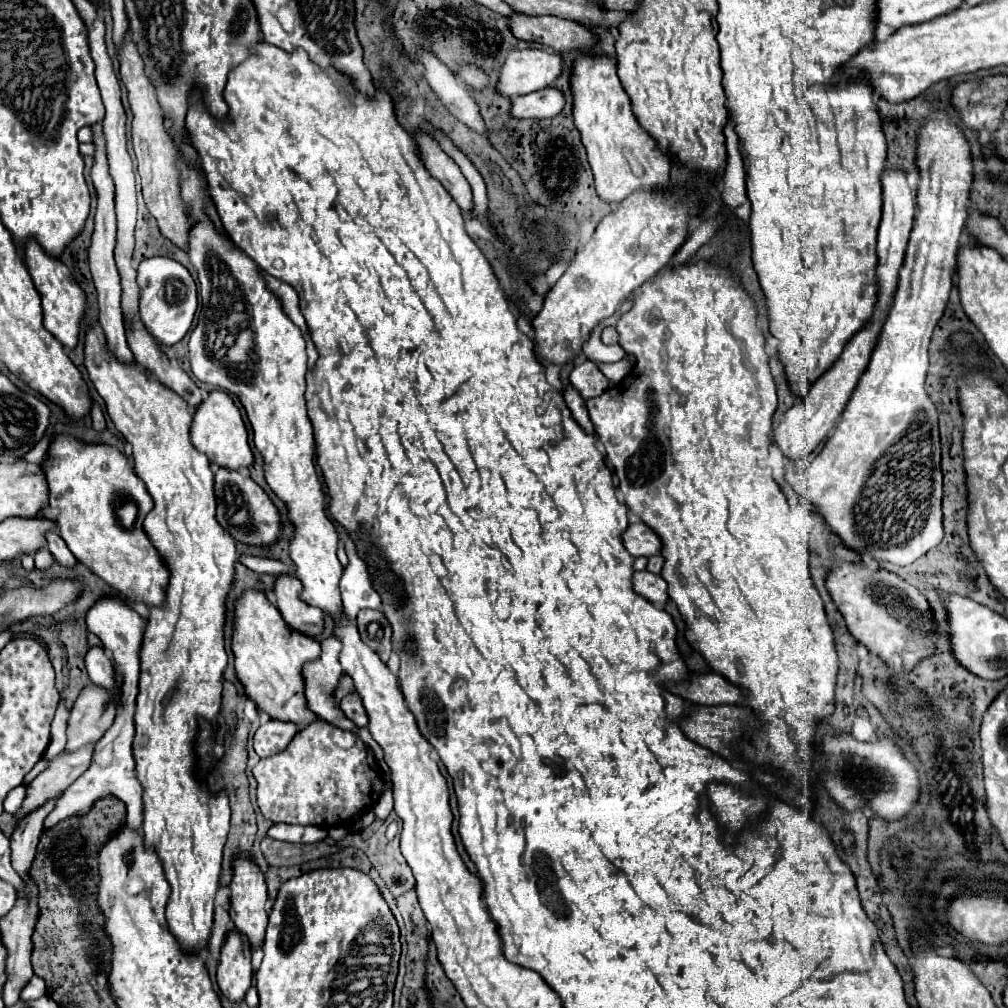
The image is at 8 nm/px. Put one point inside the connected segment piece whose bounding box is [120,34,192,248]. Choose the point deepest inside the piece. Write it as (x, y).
(155, 152)

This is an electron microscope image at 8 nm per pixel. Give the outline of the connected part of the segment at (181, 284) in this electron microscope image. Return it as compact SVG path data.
M148 258L138 266L138 286L140 286L140 322L162 346L174 346L176 342L180 342L190 330L194 312L198 308L196 284L190 272L176 260Z

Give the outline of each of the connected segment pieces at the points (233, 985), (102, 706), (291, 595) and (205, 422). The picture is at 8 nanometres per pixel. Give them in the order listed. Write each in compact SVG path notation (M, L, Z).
M228 932L222 944L222 958L216 974L222 994L230 1002L242 1002L252 984L250 946L238 932Z
M96 684L84 686L72 706L68 720L68 742L64 750L76 750L86 744L96 744L116 718L112 694Z
M278 576L274 586L278 610L292 630L318 638L324 632L324 612L316 606L304 604L304 600L298 598L300 588L302 586L296 576Z
M214 390L208 394L206 400L202 400L202 404L198 406L194 414L190 434L192 434L192 444L196 446L196 450L206 454L212 464L218 464L220 468L228 468L228 470L254 466L254 454L248 444L248 430L242 422L238 406L226 392Z

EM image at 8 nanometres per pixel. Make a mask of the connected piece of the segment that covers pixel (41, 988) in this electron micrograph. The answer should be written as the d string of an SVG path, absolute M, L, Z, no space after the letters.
M32 976L32 980L22 989L21 999L24 1001L38 1000L46 994L46 982L40 976Z

